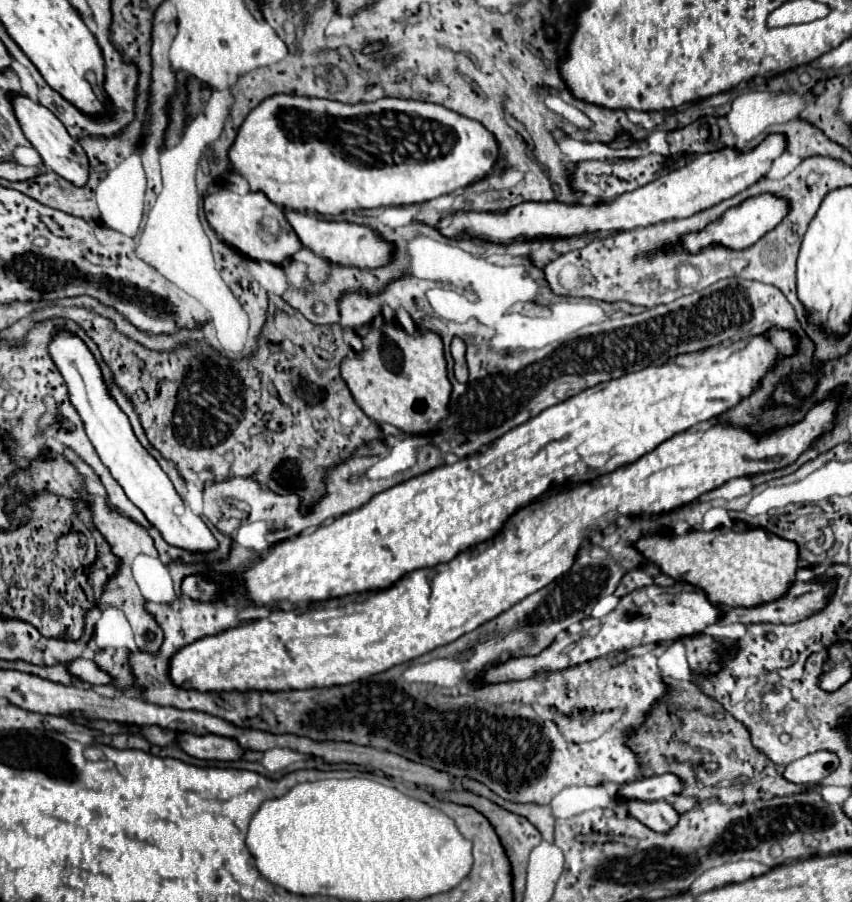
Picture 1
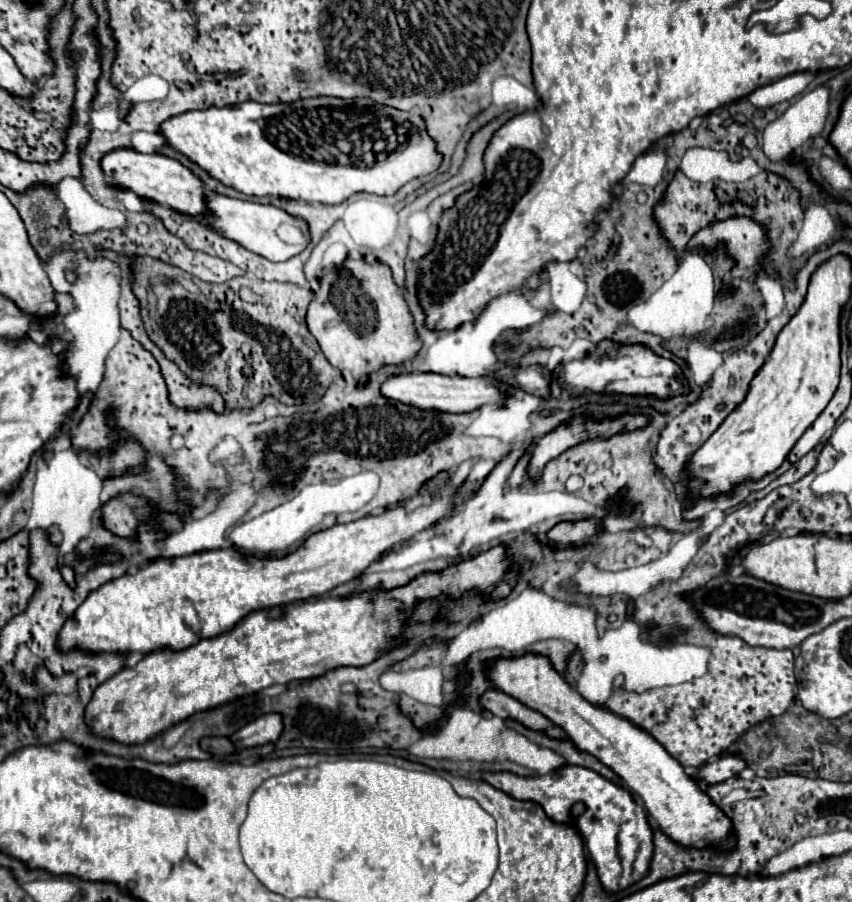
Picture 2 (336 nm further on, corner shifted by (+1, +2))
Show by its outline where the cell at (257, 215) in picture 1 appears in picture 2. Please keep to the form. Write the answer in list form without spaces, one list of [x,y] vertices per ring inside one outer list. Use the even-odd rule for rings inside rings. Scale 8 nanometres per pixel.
[[[114,149],[100,159],[100,167],[102,167],[104,175],[112,177],[120,187],[130,189],[144,199],[156,201],[160,205],[166,205],[166,207],[172,207],[176,211],[190,213],[190,215],[206,213],[206,203],[204,203],[206,191],[204,191],[202,181],[176,159],[156,155],[156,153],[152,153],[152,155],[138,153],[134,149]]]

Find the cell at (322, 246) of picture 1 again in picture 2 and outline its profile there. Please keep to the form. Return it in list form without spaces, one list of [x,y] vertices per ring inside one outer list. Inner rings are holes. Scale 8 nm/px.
[[[208,195],[206,197],[206,211],[208,213],[204,217],[200,217],[200,221],[208,229],[220,233],[226,239],[240,243],[248,251],[258,253],[270,261],[286,261],[292,255],[298,255],[300,251],[304,251],[310,241],[308,225],[302,219],[292,217],[274,205],[232,199],[226,195]]]

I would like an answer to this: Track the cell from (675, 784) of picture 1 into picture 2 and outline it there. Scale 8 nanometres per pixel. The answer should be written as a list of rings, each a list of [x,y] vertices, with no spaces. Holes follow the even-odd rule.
[[[722,755],[718,759],[712,759],[704,767],[700,767],[698,779],[706,783],[722,783],[730,777],[736,777],[746,767],[746,761],[738,755]]]

